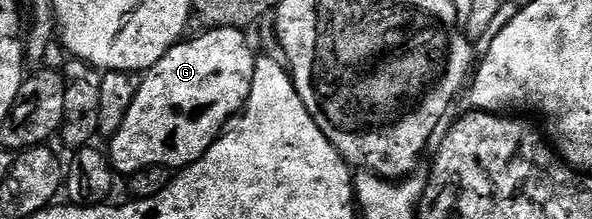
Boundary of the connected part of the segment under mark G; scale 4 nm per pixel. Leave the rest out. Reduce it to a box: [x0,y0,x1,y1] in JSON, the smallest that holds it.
[108,28,256,174]

